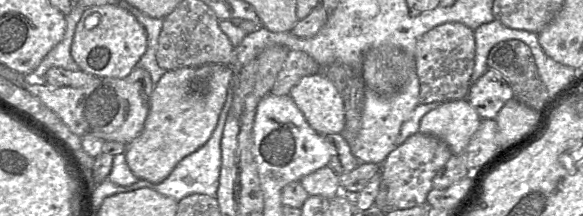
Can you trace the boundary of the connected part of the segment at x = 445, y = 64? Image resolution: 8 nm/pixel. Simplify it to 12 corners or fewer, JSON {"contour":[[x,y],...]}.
{"contour":[[459,22],[420,37],[419,103],[466,99],[474,30]]}

